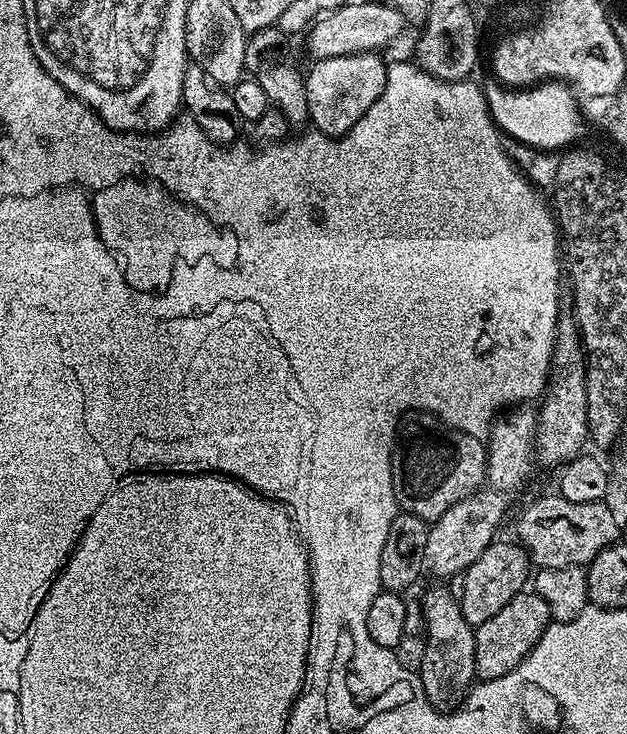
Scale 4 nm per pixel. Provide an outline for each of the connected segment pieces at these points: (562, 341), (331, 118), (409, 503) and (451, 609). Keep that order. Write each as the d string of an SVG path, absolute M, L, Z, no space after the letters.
M568 312L561 313L556 324L555 344L552 351L553 374L545 391L541 408L537 411L534 456L537 463L544 466L561 467L579 455L582 444L587 441L588 419L586 418L585 374L587 372L586 353L580 337L579 325Z
M376 52L342 54L338 58L315 61L311 65L313 68L307 69L304 78L306 106L308 107L308 119L315 131L333 138L342 137L352 129L354 122L358 122L358 118L362 118L362 114L366 114L366 110L370 110L370 106L374 106L374 102L378 102L378 98L386 86L386 74L388 73L388 64L380 56L383 55Z
M413 410L400 417L396 446L392 450L392 489L397 505L408 513L429 522L438 519L450 507L485 487L488 479L488 449L485 441L457 428L450 428L437 416Z
M447 587L430 589L422 599L422 607L426 654L422 654L422 666L418 675L433 706L441 710L452 710L468 695L477 679L474 626L462 618L460 601L448 592Z

